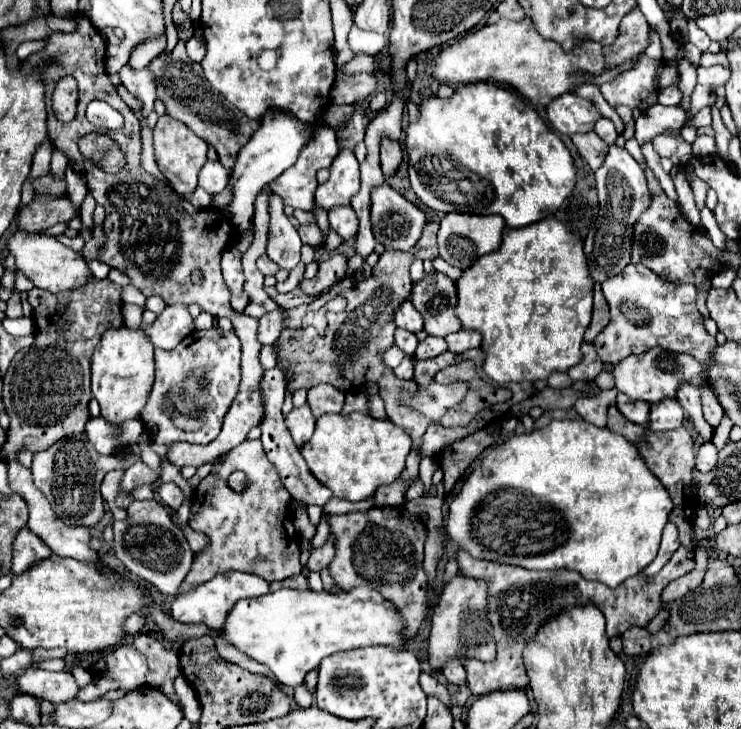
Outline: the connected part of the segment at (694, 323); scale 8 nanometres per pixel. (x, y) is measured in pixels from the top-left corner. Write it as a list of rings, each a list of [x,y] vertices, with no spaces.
[[[628,264],[620,274],[602,284],[602,292],[610,306],[610,324],[594,340],[602,362],[618,364],[622,358],[642,354],[654,346],[686,352],[704,362],[708,360],[710,350],[716,348],[714,336],[710,336],[702,326],[694,284],[670,282],[642,264]]]

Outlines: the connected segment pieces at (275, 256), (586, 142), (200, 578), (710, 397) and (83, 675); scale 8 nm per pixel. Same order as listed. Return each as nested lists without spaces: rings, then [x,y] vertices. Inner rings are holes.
[[[278,196],[270,198],[270,232],[266,254],[280,268],[292,270],[300,262],[302,240],[284,214],[284,204]]]
[[[586,132],[586,134],[574,134],[572,142],[578,150],[578,154],[588,162],[588,166],[592,170],[596,170],[608,150],[608,144],[604,140],[600,140],[600,136],[596,136],[596,132]]]
[[[244,440],[214,464],[212,472],[194,490],[188,524],[192,530],[204,532],[210,538],[210,546],[194,556],[192,570],[180,586],[180,592],[228,570],[250,572],[266,582],[284,580],[302,572],[300,544],[290,522],[290,494],[282,486],[274,464],[266,458],[260,440]],[[234,470],[246,474],[246,488],[242,492],[234,492],[228,486],[228,476]]]
[[[702,388],[700,390],[702,394],[702,408],[704,408],[704,418],[710,426],[716,428],[724,416],[724,410],[720,408],[718,400],[716,400],[716,394],[710,390],[710,388]]]
[[[74,666],[72,668],[72,676],[80,684],[80,688],[86,688],[92,682],[92,674],[86,668],[80,668],[80,666]]]

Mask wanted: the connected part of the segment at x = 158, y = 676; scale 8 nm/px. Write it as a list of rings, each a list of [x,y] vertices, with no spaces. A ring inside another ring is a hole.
[[[138,634],[134,638],[134,646],[144,656],[148,656],[150,674],[148,674],[146,684],[168,692],[168,696],[172,696],[172,700],[178,702],[178,698],[174,694],[174,688],[172,688],[174,678],[180,674],[180,658],[178,658],[178,654],[174,650],[166,650],[164,644],[160,640],[150,638],[150,634]]]

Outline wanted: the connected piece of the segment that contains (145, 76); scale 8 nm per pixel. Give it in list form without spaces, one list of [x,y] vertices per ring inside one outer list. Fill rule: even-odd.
[[[124,66],[120,70],[120,80],[124,84],[124,88],[142,102],[140,114],[146,118],[152,110],[154,110],[154,76],[144,68],[144,70],[130,70],[128,66]]]

